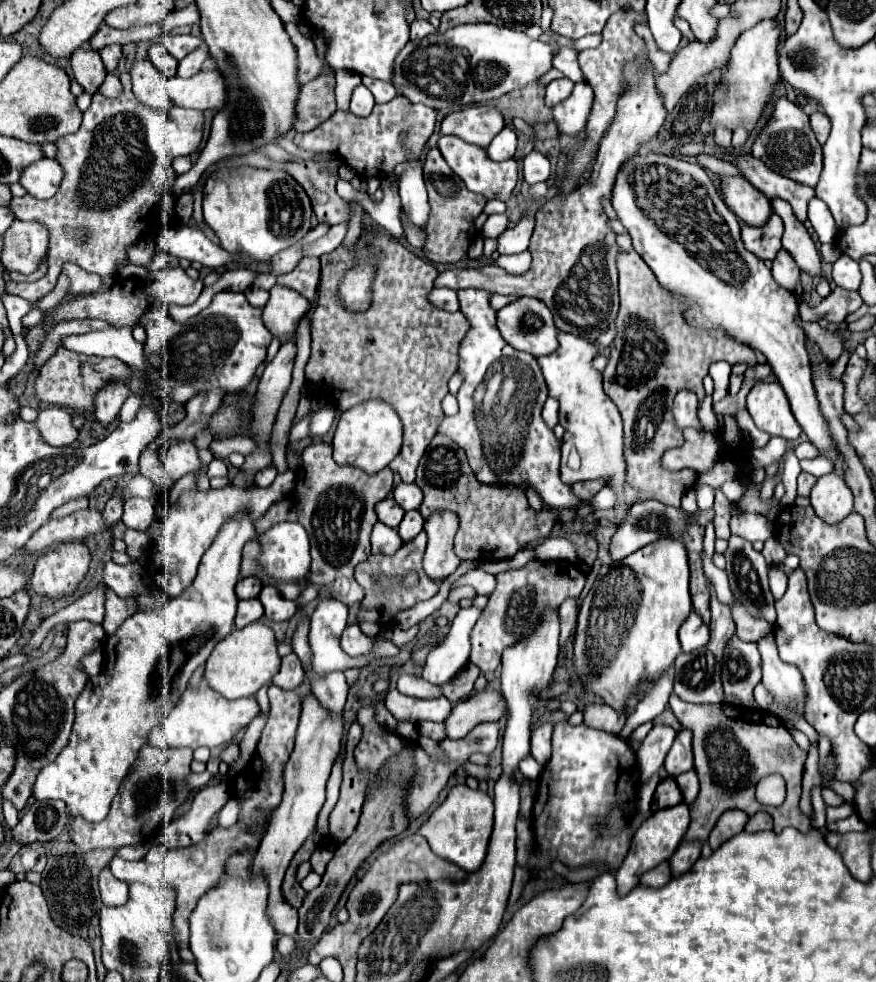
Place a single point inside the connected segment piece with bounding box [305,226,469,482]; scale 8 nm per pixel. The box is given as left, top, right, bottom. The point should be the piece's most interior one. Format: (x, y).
(402, 350)

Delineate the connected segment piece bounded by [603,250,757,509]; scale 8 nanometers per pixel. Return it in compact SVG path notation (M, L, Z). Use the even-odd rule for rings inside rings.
M635 250L617 254L617 270L621 308L615 320L617 336L611 344L609 364L603 372L603 388L623 418L627 482L635 488L647 490L665 506L681 509L681 496L695 484L697 474L693 470L665 470L659 460L667 448L683 446L683 434L675 428L671 418L673 396L681 388L703 392L703 378L707 376L711 362L727 360L729 364L747 362L749 366L755 366L757 358L749 346L731 340L721 330L705 332L691 326L683 318L679 298L661 288L651 268ZM637 424L655 424L655 430L647 438L645 432L637 432Z

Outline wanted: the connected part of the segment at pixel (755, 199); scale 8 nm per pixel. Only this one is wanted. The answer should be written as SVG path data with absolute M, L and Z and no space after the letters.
M723 178L723 198L725 204L749 226L765 226L771 216L769 198L753 188L753 184L745 178Z

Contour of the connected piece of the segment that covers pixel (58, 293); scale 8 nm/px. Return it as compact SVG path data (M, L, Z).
M61 274L61 282L57 282L57 286L39 302L39 308L43 312L53 310L59 302L63 302L67 298L67 294L69 294L69 278L65 274Z

